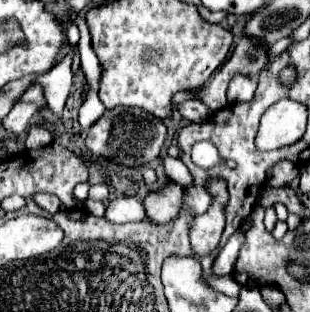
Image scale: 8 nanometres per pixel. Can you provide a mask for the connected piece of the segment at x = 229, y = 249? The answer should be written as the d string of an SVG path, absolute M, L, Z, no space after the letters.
M234 233L228 239L228 243L220 249L220 253L218 253L216 261L214 261L214 267L212 267L214 275L230 275L234 271L234 261L238 257L238 251L240 251L242 243L244 243L242 233Z

